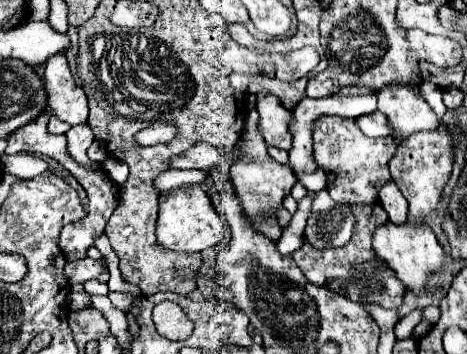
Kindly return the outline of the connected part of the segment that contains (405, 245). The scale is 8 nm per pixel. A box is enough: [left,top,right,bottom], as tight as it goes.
[372,220,446,292]

